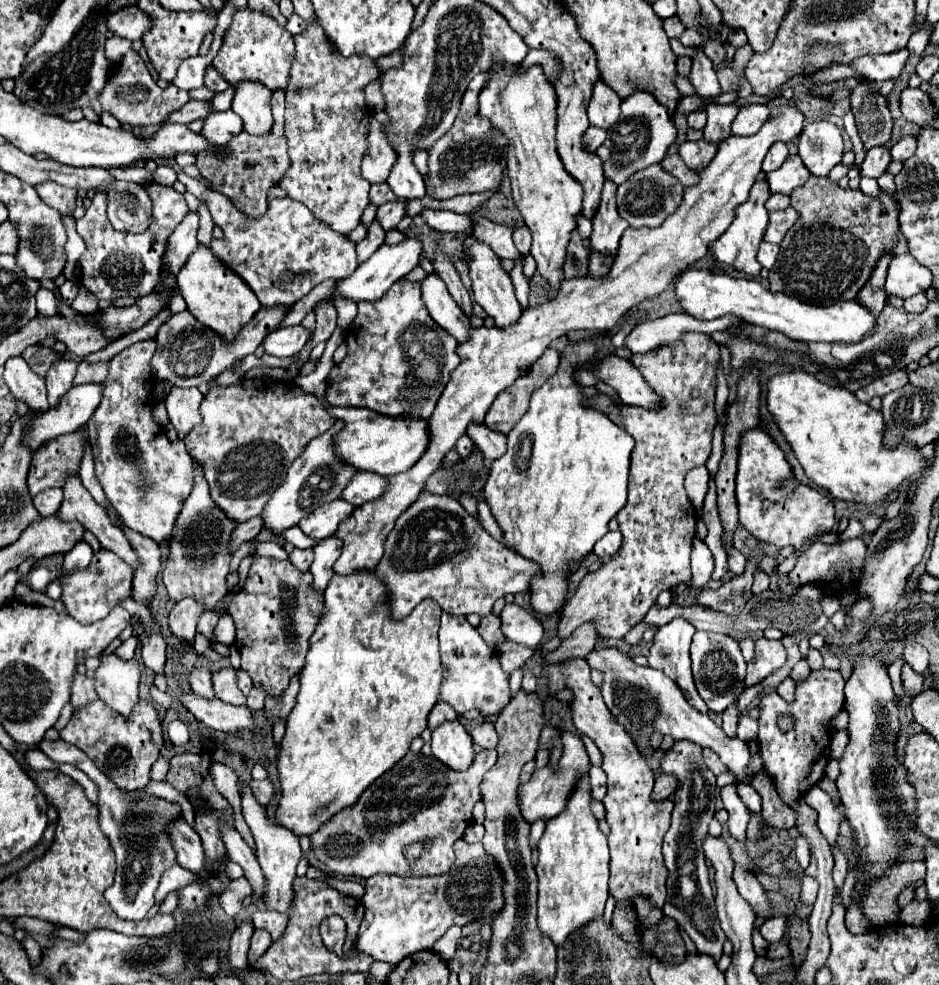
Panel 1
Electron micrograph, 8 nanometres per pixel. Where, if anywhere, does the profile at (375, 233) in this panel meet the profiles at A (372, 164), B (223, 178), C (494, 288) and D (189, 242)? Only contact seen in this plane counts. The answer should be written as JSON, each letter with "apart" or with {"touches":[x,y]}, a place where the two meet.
{"A":"apart","B":"apart","C":"apart","D":"apart"}

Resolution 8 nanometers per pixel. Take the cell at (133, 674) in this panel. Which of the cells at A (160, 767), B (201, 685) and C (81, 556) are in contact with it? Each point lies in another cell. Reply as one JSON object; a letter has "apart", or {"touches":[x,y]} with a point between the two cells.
{"A":"apart","B":"apart","C":"apart"}

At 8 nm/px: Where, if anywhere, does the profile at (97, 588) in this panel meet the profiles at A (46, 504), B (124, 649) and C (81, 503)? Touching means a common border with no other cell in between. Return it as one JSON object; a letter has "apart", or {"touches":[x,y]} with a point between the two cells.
{"A":"apart","B":"apart","C":{"touches":[119,556]}}

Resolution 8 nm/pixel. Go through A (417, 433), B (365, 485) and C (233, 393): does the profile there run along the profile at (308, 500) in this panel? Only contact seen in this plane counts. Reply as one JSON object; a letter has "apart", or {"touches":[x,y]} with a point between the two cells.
{"A":{"touches":[335,450]},"B":{"touches":[347,484]},"C":{"touches":[292,463]}}

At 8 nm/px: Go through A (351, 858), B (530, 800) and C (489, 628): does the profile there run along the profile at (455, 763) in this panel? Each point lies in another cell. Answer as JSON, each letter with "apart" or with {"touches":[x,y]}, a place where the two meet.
{"A":{"touches":[453,768]},"B":"apart","C":"apart"}

